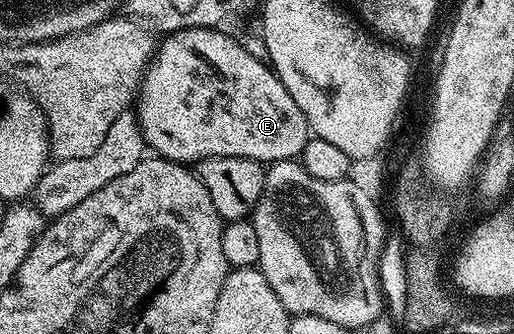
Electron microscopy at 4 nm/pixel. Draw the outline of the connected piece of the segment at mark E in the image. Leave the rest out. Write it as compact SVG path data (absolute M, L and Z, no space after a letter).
M185 26L182 30L171 31L167 35L169 38L155 47L155 53L147 65L147 70L144 71L138 97L134 102L134 113L140 121L140 131L144 137L145 147L153 155L169 158L172 162L181 164L199 164L202 159L214 156L242 156L261 164L299 159L302 148L308 143L310 137L308 121L306 116L302 116L302 108L298 108L298 104L294 104L294 96L290 96L290 92L286 92L282 80L268 62L254 60L254 56L250 56L250 52L246 52L243 41L235 42L230 35L223 34L222 31L223 29L210 26Z

